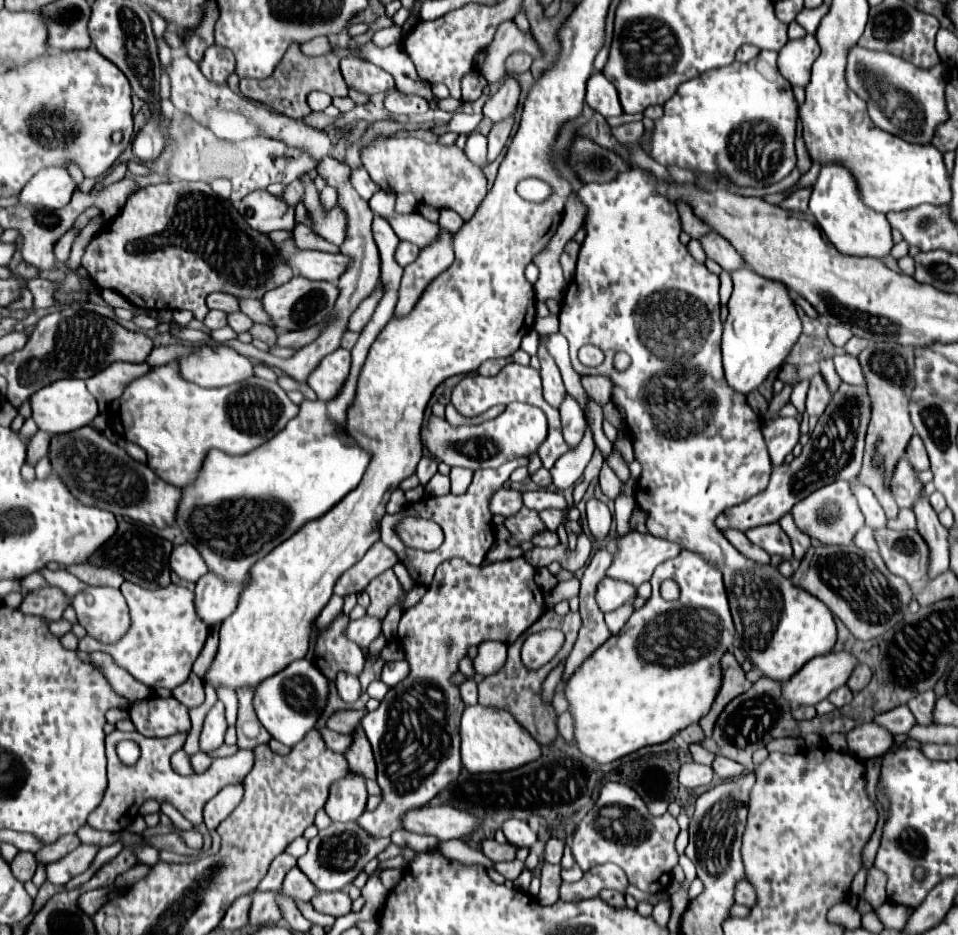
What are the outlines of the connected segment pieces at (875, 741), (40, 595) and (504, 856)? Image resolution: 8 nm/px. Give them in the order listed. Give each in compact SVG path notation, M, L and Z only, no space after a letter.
M875 722L857 726L851 732L847 732L847 746L849 746L847 752L857 756L859 760L883 756L891 744L893 736Z
M49 586L49 588L43 588L43 590L29 592L29 596L19 606L19 610L23 614L41 616L47 622L55 622L55 620L61 618L63 610L65 610L65 604L67 604L65 592L61 588Z
M493 838L483 840L481 842L481 852L491 858L493 862L505 862L505 860L513 860L515 858L515 850L511 844L497 844Z

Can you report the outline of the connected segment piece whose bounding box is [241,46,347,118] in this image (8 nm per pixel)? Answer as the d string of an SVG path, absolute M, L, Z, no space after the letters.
M291 46L285 54L285 58L281 60L279 68L273 72L273 78L267 78L263 82L257 80L249 80L243 78L241 80L241 94L257 100L285 116L291 118L303 118L307 114L311 114L311 108L307 106L307 94L313 90L321 90L329 96L347 96L347 84L341 76L339 70L339 58L337 56L323 56L323 58L307 58L301 54L301 50L297 46Z

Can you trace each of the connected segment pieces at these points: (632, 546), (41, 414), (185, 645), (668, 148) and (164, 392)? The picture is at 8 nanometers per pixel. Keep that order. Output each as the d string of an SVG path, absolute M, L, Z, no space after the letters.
M629 532L619 540L619 552L607 570L609 578L625 580L635 586L651 580L653 570L669 558L675 558L683 548L649 532Z
M57 380L31 396L33 420L41 430L51 434L65 434L71 430L79 430L81 426L89 426L97 416L97 400L89 394L83 380Z
M123 582L121 592L127 600L131 614L131 626L125 636L113 644L105 644L91 636L85 636L79 640L79 650L87 653L103 650L111 655L119 666L129 670L133 678L137 678L151 690L173 690L181 686L187 680L191 666L209 634L209 628L195 614L193 592L175 584L157 590L145 590L131 582Z
M761 52L749 64L733 62L725 68L709 70L697 78L683 82L673 98L665 102L665 114L655 122L653 130L645 130L639 144L623 144L625 154L631 158L633 148L641 148L649 158L663 166L679 166L691 170L697 180L697 188L713 192L717 176L727 178L739 188L767 188L781 182L795 168L795 120L797 102L791 92L791 84L781 76L777 68L777 52Z
M173 360L133 380L121 396L121 408L117 402L111 404L109 422L117 434L147 452L147 466L161 480L185 488L199 478L211 448L231 456L251 452L281 432L297 412L299 406L275 382L251 376L249 382L205 390L181 378L179 364Z

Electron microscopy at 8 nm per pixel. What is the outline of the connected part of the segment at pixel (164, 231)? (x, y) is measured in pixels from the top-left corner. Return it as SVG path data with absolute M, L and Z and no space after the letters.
M165 182L135 192L129 196L125 208L113 220L109 220L97 236L93 236L85 248L81 264L89 270L91 280L99 288L119 292L137 308L191 310L197 320L205 318L205 298L211 292L227 292L237 298L261 300L267 290L285 284L293 276L293 270L279 258L275 244L271 244L265 234L251 230L237 210L233 224L231 202L217 196L205 182L177 182L177 188L171 182Z

